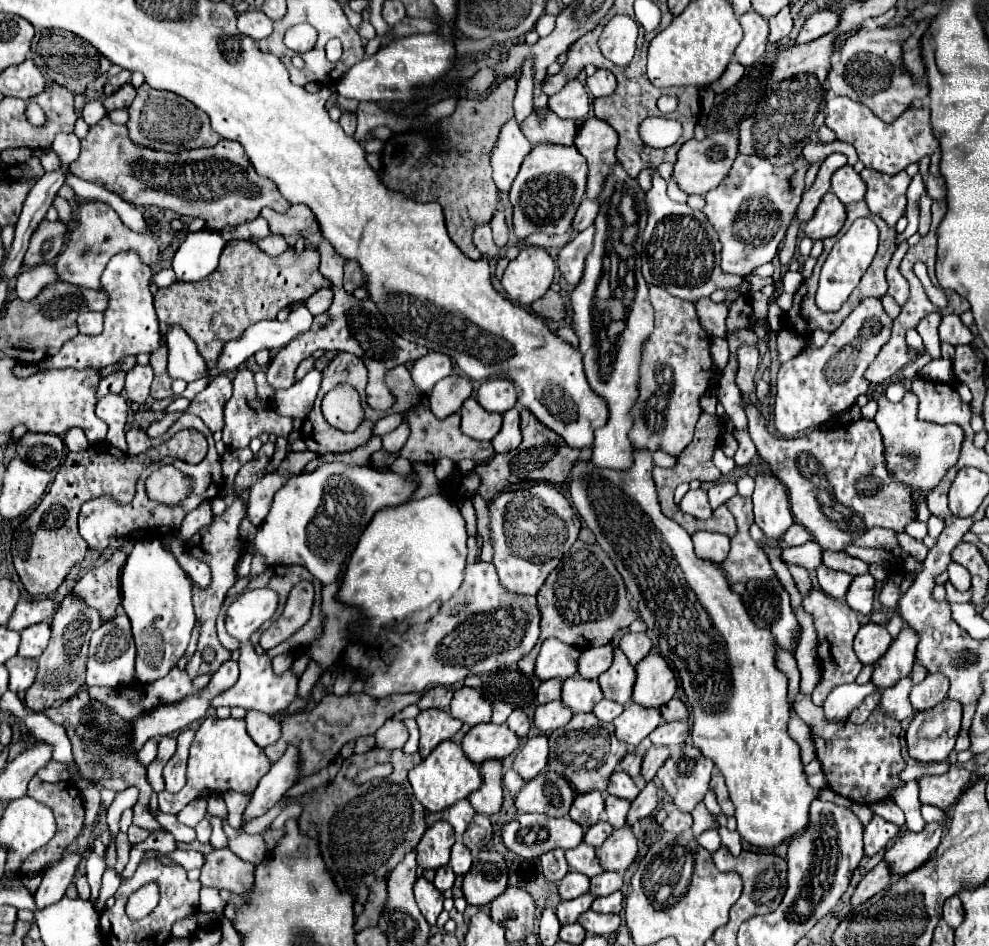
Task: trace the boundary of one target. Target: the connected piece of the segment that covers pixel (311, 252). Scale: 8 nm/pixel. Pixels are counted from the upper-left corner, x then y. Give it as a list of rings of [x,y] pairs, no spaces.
[[[232,240],[226,244],[218,270],[214,270],[210,278],[204,278],[202,282],[174,282],[172,286],[158,290],[154,296],[154,306],[160,320],[162,344],[156,352],[150,354],[150,366],[154,368],[150,396],[155,400],[173,397],[170,388],[172,378],[166,372],[164,344],[164,336],[170,326],[182,326],[196,342],[196,348],[208,368],[214,368],[222,346],[228,340],[240,338],[250,324],[260,320],[274,320],[282,308],[296,302],[306,302],[320,288],[330,288],[332,284],[320,274],[318,264],[320,252],[316,248],[304,248],[302,252],[296,252],[294,246],[288,246],[280,256],[268,256],[248,240]]]

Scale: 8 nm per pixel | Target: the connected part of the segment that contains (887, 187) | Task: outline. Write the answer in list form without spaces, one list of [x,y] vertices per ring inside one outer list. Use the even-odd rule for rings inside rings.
[[[864,168],[860,176],[868,184],[866,204],[870,212],[878,214],[890,226],[896,226],[896,222],[904,216],[906,188],[912,178],[904,170],[900,174],[890,176],[890,174],[882,174],[868,168]]]

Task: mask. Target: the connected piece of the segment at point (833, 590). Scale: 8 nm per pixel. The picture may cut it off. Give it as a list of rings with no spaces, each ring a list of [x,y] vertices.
[[[820,566],[818,568],[818,582],[820,582],[820,588],[828,596],[842,600],[846,596],[846,592],[848,592],[852,576],[846,574],[846,572],[834,572],[834,570],[826,568],[826,566]]]

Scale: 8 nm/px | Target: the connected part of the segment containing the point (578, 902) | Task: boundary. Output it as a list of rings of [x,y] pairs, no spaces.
[[[582,894],[582,896],[574,898],[574,900],[560,902],[558,908],[556,908],[556,914],[558,914],[562,924],[574,924],[578,920],[578,916],[592,906],[592,902],[594,902],[592,894]]]

